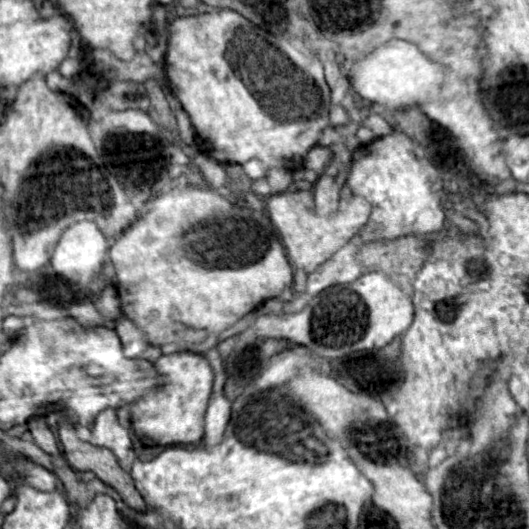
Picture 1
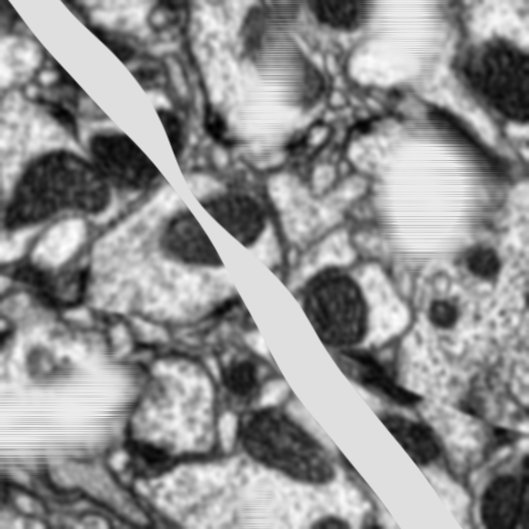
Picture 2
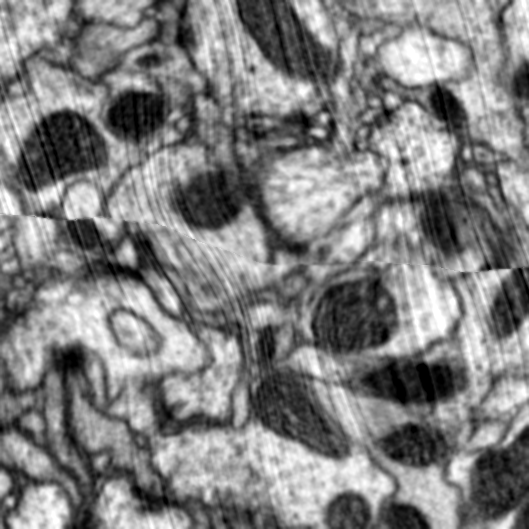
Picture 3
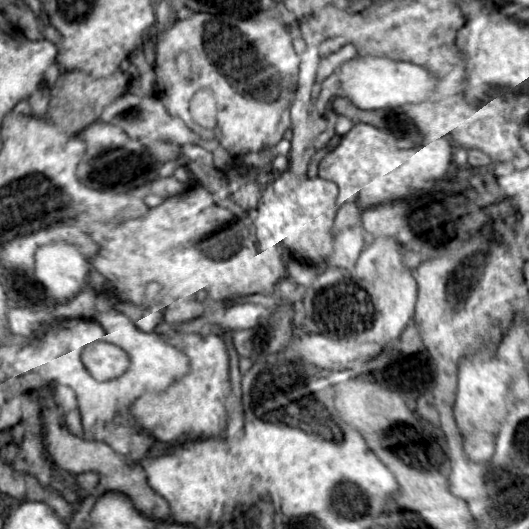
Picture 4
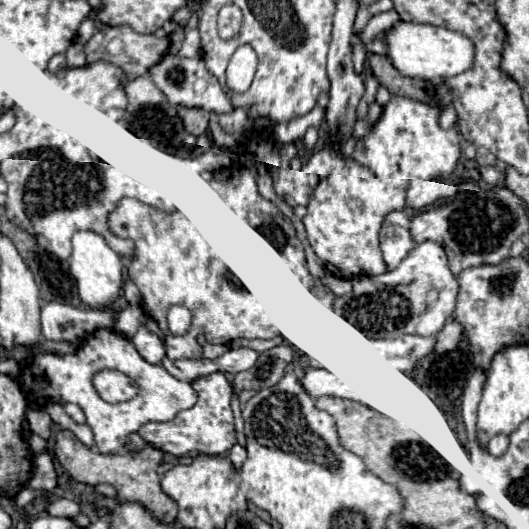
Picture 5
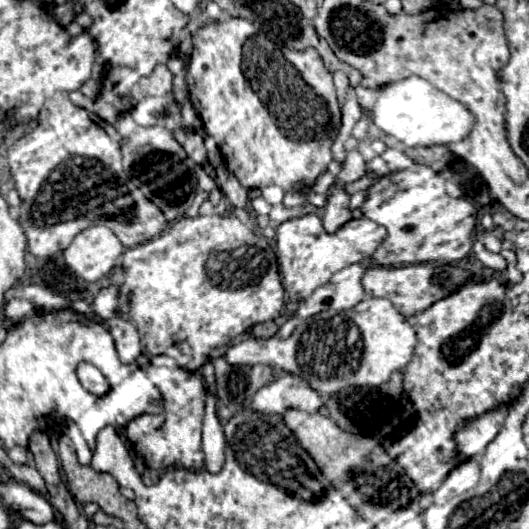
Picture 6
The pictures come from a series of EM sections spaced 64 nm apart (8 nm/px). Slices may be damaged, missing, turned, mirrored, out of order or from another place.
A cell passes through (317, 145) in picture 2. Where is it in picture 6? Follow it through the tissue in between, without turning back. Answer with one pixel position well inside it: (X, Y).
(325, 183)

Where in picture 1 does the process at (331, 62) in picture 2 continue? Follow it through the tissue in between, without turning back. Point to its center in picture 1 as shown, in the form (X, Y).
(332, 70)

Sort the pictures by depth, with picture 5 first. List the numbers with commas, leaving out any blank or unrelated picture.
5, 4, 3, 6, 1, 2

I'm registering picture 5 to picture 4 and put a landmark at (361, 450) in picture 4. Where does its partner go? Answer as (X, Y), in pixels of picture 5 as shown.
(359, 475)

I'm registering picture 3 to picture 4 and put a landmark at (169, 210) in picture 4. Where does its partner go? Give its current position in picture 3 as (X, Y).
(160, 160)

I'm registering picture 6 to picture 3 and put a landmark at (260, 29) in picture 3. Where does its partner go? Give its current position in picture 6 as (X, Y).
(259, 82)

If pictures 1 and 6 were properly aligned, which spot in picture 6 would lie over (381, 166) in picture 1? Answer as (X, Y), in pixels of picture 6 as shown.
(401, 197)

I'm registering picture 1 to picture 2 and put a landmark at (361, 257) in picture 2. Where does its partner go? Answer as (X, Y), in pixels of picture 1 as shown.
(361, 272)

